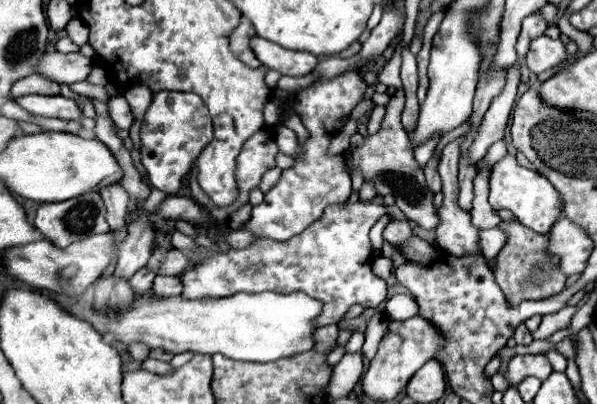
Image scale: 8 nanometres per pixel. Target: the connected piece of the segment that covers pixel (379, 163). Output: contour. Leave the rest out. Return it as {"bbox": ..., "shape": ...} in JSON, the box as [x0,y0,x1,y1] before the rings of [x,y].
{"bbox":[346,89,440,229],"shape":[[[398,89],[394,93],[394,97],[390,99],[390,103],[386,105],[386,117],[382,121],[382,127],[376,135],[370,135],[364,139],[364,143],[360,147],[352,147],[346,151],[346,163],[352,169],[360,169],[364,179],[370,179],[376,189],[378,195],[390,195],[396,199],[398,209],[412,221],[416,221],[422,229],[436,229],[440,225],[440,217],[438,217],[438,209],[434,205],[434,195],[432,191],[428,191],[426,187],[426,179],[424,173],[420,169],[420,165],[414,159],[412,153],[412,145],[410,139],[406,135],[406,131],[402,129],[400,123],[400,113],[404,109],[404,91]]]}

